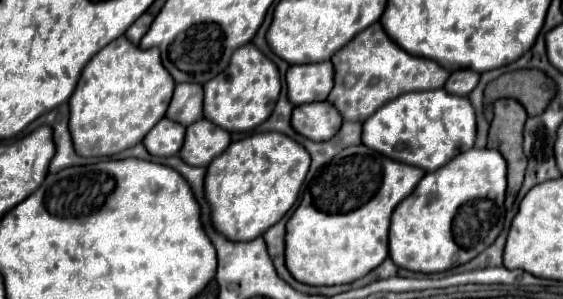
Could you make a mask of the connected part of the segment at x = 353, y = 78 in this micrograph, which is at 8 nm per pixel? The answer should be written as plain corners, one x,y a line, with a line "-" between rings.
378,22
362,30
358,38
348,42
348,46
344,46
344,50
338,50
332,56
332,64
334,64
334,88
326,100
332,102
332,106
340,110
340,116
348,122
368,120
376,112
376,108
384,106
388,100
398,98
400,94
444,88
450,76
450,72
444,70
440,64
404,52
398,44
394,44
386,36
386,32

